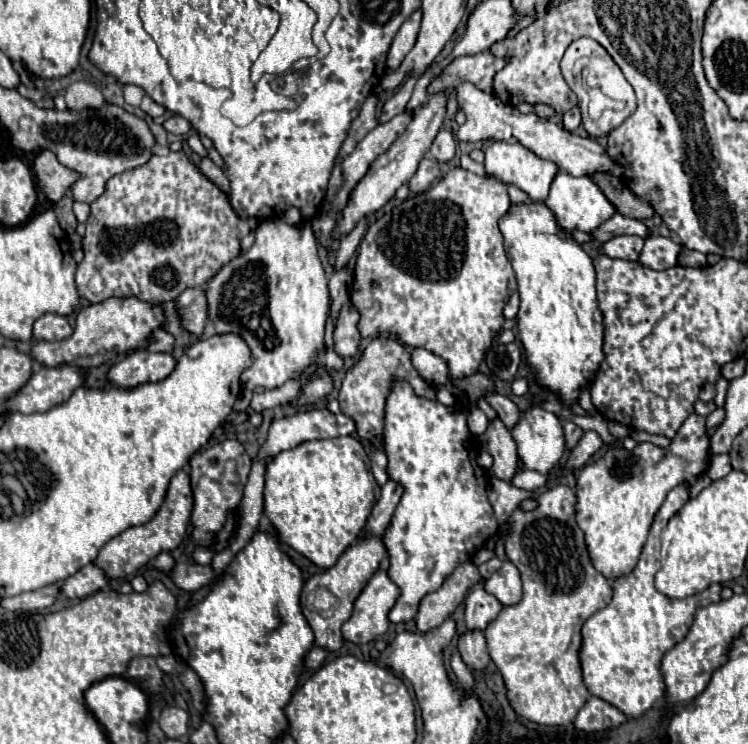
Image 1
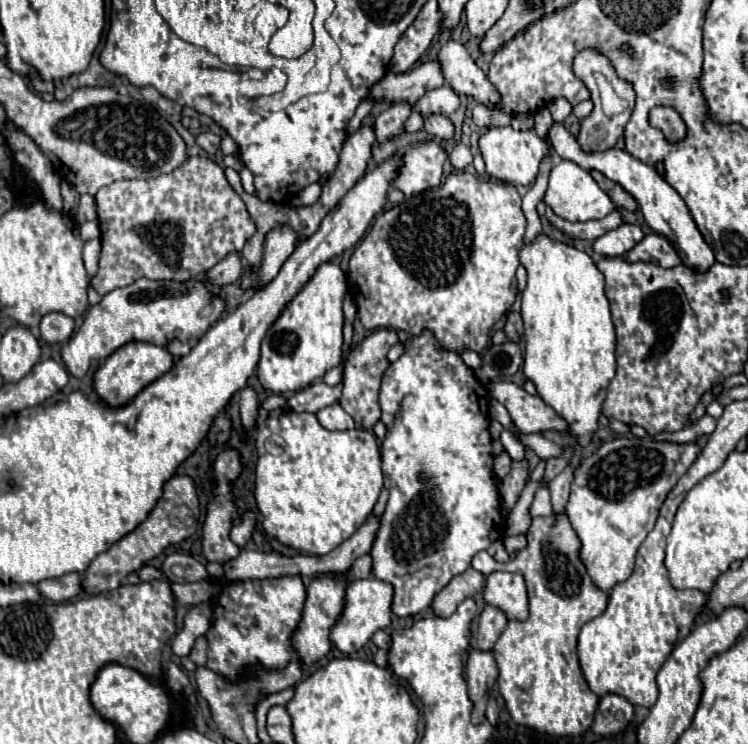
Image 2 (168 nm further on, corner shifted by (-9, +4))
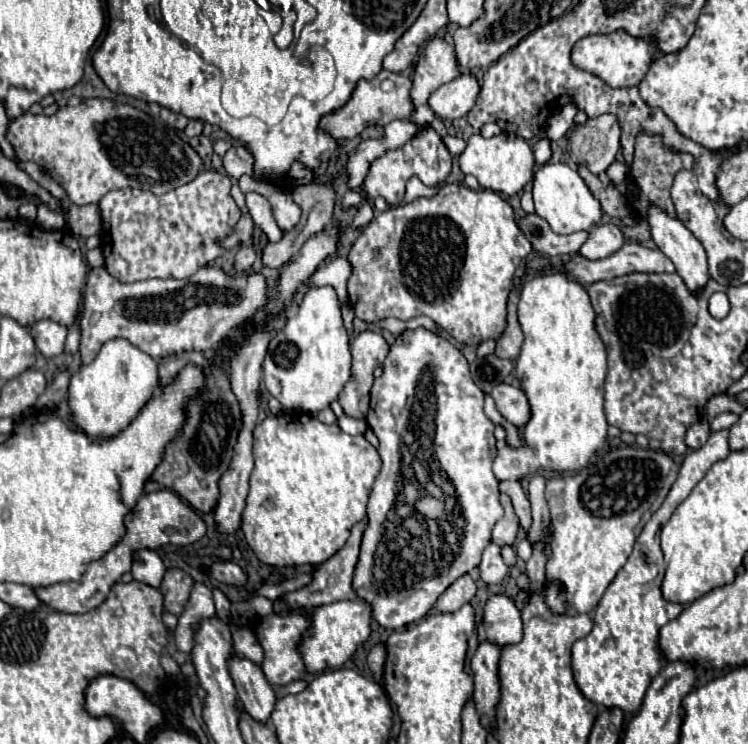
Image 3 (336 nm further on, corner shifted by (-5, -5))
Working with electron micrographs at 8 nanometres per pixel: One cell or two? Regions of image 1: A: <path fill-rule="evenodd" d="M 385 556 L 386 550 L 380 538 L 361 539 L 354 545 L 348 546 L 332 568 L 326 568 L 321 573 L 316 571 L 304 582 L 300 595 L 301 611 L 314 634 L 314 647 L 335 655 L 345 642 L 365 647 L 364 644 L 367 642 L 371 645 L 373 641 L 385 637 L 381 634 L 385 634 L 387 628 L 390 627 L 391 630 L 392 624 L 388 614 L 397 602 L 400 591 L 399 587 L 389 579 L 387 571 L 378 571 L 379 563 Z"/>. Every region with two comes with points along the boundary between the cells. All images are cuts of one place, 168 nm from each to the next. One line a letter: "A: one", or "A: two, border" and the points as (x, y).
A: two, border (377, 570), (366, 581), (354, 599), (350, 615), (340, 628), (341, 635), (345, 641)

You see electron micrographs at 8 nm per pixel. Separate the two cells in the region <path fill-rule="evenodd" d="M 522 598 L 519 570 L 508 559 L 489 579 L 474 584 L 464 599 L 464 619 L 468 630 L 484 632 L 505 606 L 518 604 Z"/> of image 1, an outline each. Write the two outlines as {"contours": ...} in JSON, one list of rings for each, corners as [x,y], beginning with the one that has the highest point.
{"contours":[[[[503,559],[501,568],[489,579],[482,579],[485,592],[497,597],[500,604],[513,606],[522,598],[522,581],[519,570],[508,559]]],[[[483,583],[474,584],[464,599],[464,619],[468,630],[484,632],[504,608],[497,597],[485,592]]]]}

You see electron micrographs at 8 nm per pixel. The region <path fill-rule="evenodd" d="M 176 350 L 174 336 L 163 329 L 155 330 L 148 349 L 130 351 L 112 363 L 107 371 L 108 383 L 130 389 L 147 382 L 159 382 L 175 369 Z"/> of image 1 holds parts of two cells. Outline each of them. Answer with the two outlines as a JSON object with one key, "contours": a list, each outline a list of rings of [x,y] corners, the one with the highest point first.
{"contours":[[[[158,329],[153,332],[148,350],[151,352],[165,352],[175,354],[176,340],[174,336],[163,329]]],[[[137,349],[112,363],[107,371],[108,383],[123,389],[147,382],[159,382],[175,369],[177,356],[172,353]]]]}

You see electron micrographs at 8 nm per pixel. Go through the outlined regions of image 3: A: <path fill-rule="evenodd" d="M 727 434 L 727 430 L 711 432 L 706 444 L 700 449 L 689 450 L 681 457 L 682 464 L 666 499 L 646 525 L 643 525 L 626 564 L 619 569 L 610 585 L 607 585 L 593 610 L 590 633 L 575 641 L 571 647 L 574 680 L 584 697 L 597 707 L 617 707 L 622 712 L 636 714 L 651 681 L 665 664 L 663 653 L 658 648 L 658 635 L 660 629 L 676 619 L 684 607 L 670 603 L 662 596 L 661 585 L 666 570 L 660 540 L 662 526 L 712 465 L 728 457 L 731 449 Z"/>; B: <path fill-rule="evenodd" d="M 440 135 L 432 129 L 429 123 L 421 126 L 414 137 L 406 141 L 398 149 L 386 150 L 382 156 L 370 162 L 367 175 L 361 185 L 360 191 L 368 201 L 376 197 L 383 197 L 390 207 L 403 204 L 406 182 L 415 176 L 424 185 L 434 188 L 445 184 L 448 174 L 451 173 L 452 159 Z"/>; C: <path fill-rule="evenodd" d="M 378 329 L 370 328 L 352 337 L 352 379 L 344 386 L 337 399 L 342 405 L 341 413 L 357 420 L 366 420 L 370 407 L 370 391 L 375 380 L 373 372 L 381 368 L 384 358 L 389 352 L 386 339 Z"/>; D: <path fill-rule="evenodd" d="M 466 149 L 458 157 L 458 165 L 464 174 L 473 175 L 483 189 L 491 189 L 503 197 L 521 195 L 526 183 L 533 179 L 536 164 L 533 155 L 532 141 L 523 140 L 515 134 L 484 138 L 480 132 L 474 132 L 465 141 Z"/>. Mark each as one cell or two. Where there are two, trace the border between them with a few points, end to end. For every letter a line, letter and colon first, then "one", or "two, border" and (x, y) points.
A: one
B: one
C: one
D: one

